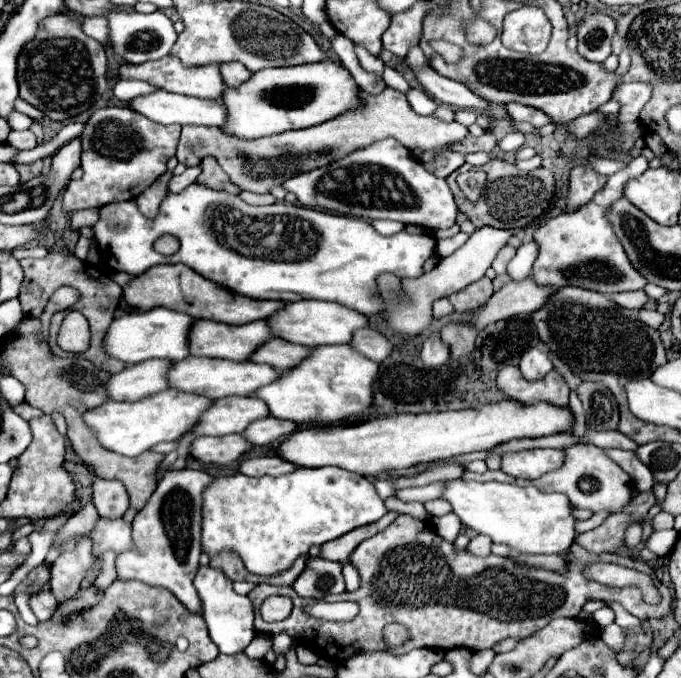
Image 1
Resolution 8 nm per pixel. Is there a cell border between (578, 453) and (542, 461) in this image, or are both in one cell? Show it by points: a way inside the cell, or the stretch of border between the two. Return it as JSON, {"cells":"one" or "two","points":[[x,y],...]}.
{"cells":"two","points":[[505,474],[527,480],[540,478],[543,474],[562,466],[564,460],[562,449]]}

